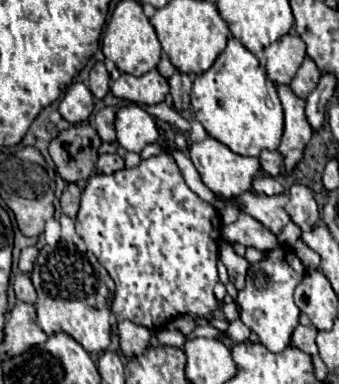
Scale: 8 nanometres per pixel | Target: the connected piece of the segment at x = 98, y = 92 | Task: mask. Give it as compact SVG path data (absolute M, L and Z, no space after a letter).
M96 63L90 71L90 91L96 99L102 99L110 91L110 75L104 63Z

